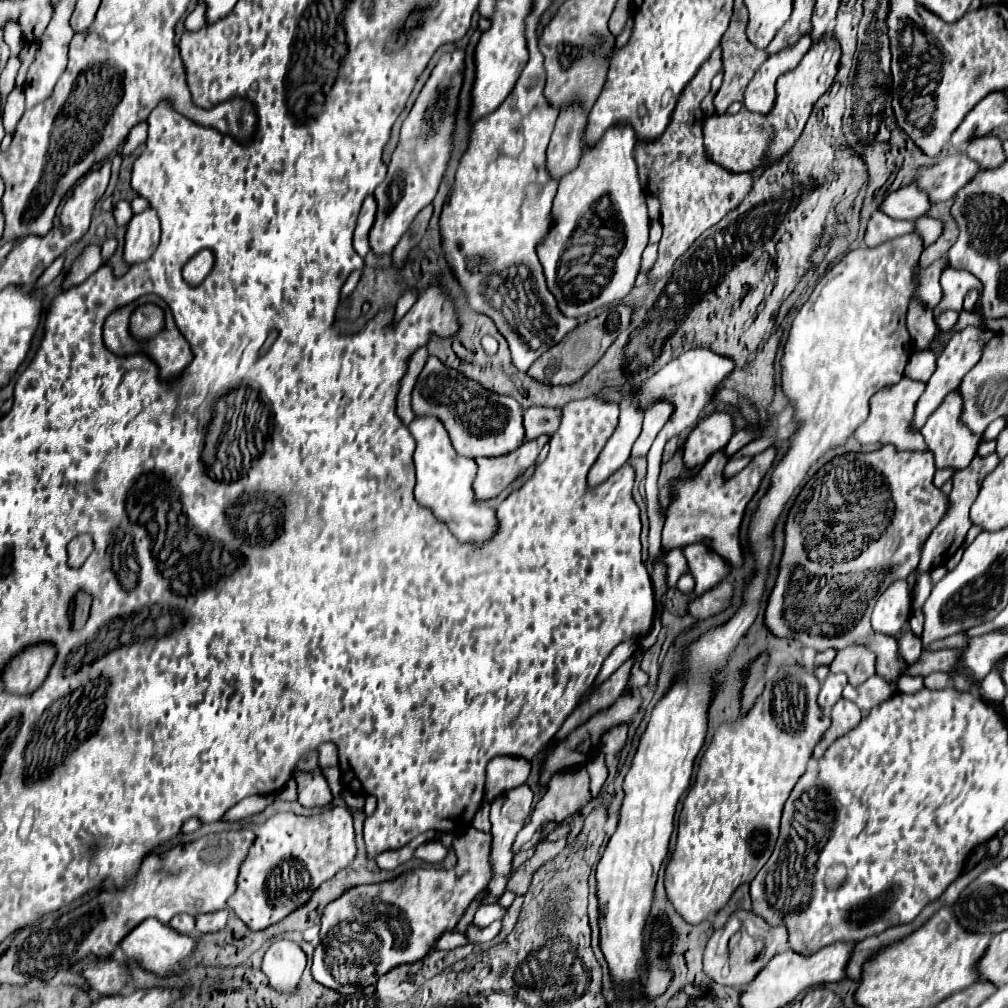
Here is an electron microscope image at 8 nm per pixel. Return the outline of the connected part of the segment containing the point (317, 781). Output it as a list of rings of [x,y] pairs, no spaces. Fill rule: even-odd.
[[[321,767],[297,773],[295,781],[299,789],[299,803],[303,807],[321,807],[331,803],[331,791]]]

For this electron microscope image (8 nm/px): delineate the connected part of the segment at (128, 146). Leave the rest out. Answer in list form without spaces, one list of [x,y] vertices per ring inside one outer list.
[[[137,123],[133,129],[131,129],[131,133],[129,133],[129,139],[125,141],[125,145],[123,145],[123,157],[125,155],[129,155],[129,153],[133,153],[139,145],[143,145],[147,141],[147,123]]]

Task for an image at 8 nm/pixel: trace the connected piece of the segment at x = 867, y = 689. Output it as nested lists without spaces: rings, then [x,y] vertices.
[[[869,677],[861,685],[847,685],[843,689],[843,697],[851,699],[863,715],[867,715],[875,705],[883,703],[887,697],[895,693],[895,685],[885,683],[881,677]]]

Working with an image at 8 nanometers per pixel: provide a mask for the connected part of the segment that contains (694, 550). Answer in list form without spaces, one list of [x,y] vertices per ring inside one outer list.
[[[693,543],[683,547],[683,555],[687,559],[689,573],[695,579],[695,593],[703,593],[703,589],[711,589],[711,585],[719,583],[727,575],[725,561],[705,543]]]

